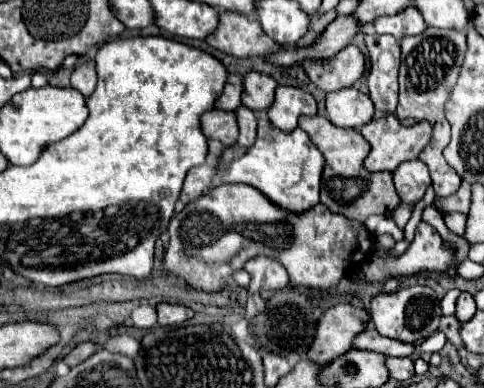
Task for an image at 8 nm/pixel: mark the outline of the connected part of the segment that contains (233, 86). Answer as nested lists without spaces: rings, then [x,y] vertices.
[[[229,74],[223,94],[215,100],[215,108],[235,110],[241,104],[241,88],[243,88],[243,78],[239,74]]]

